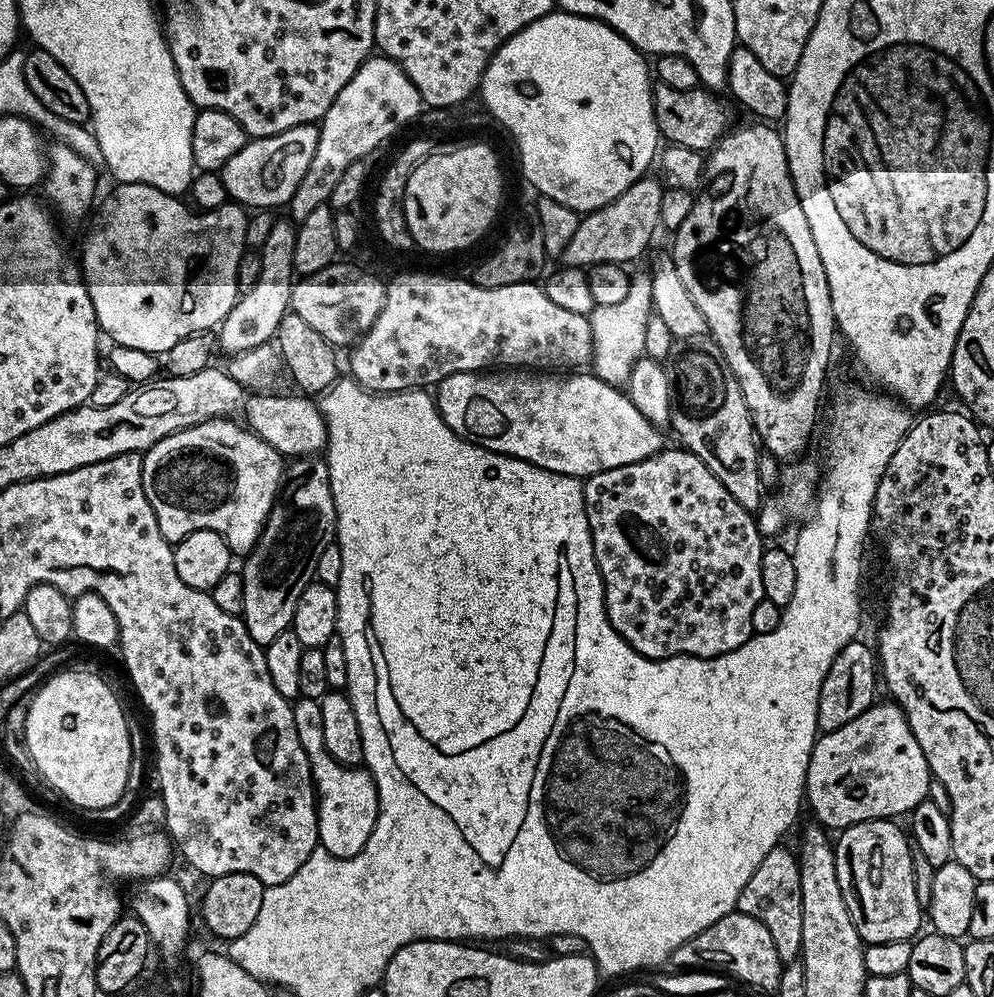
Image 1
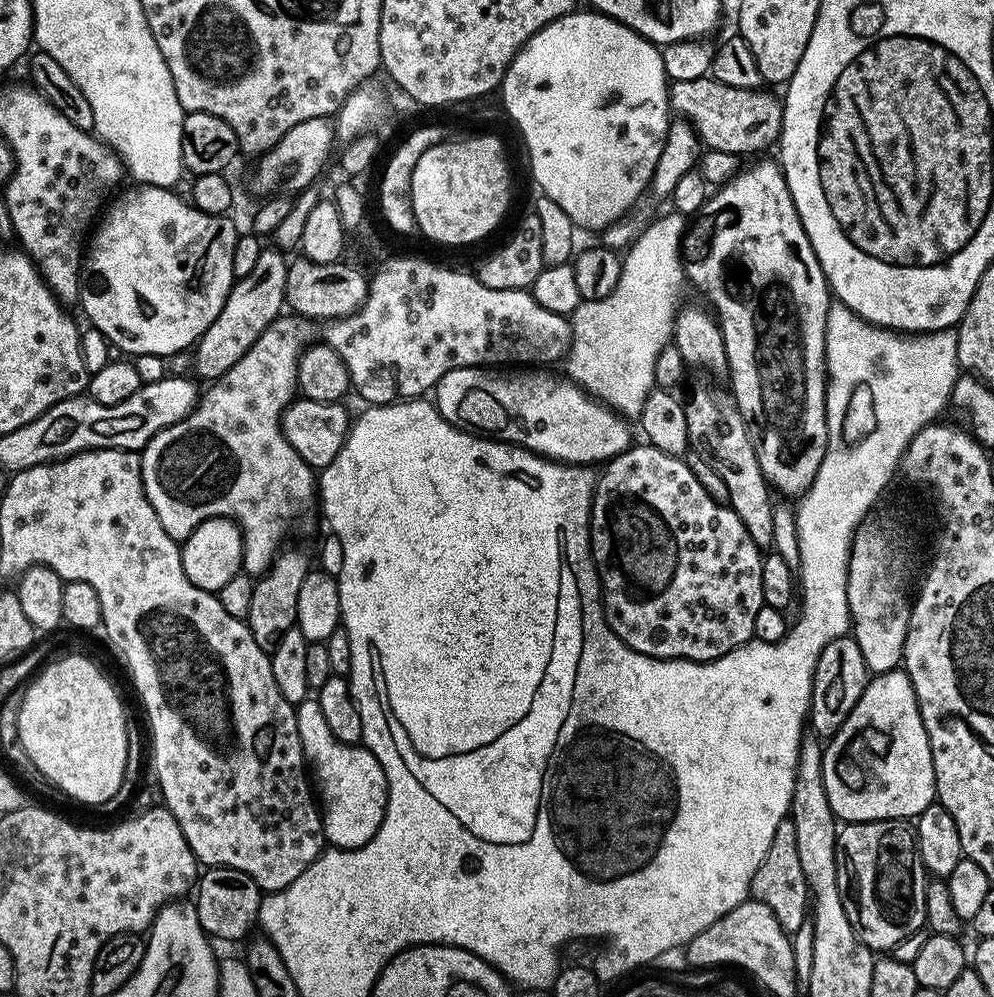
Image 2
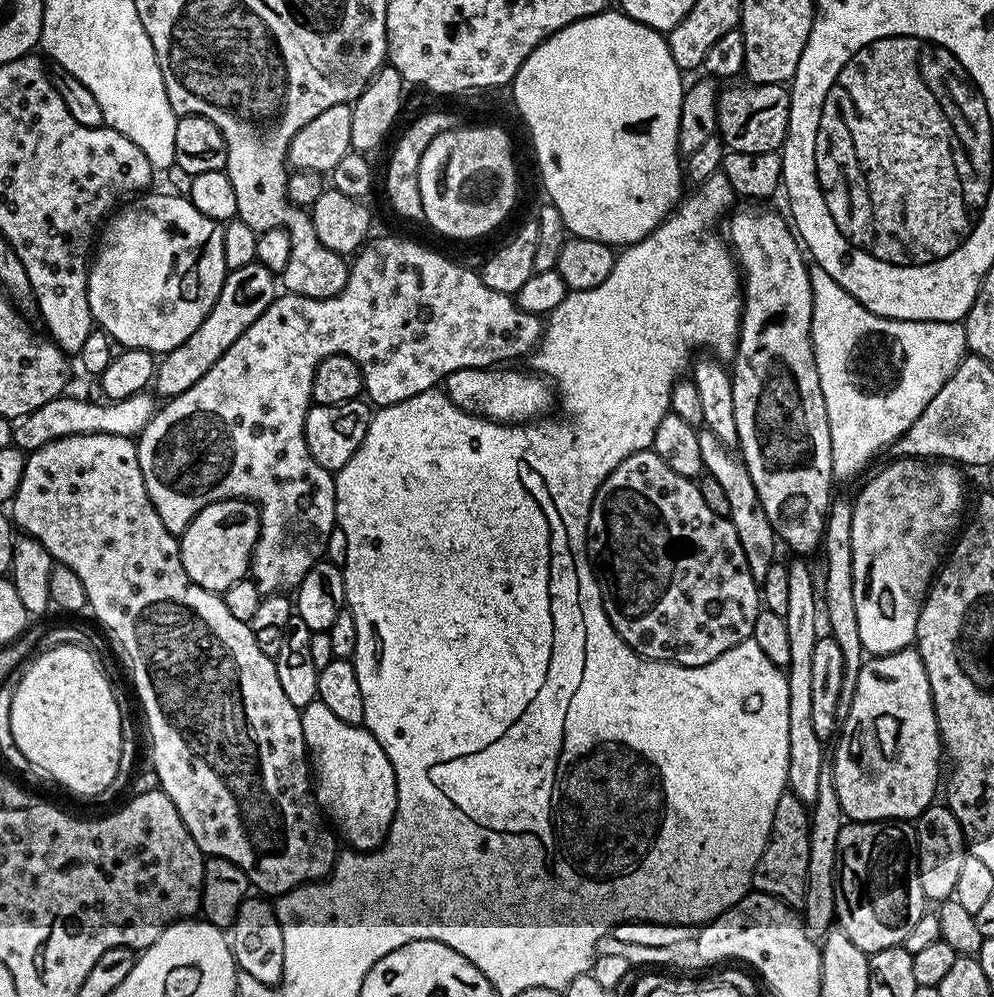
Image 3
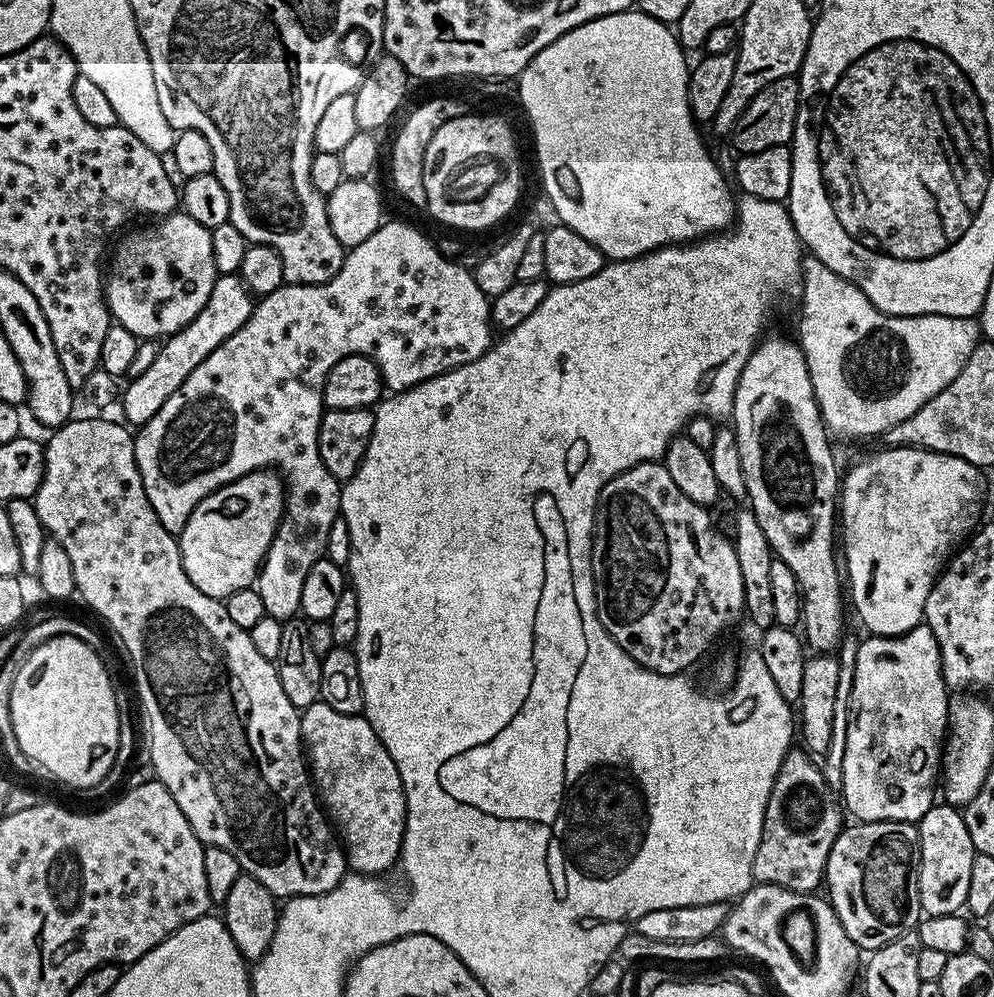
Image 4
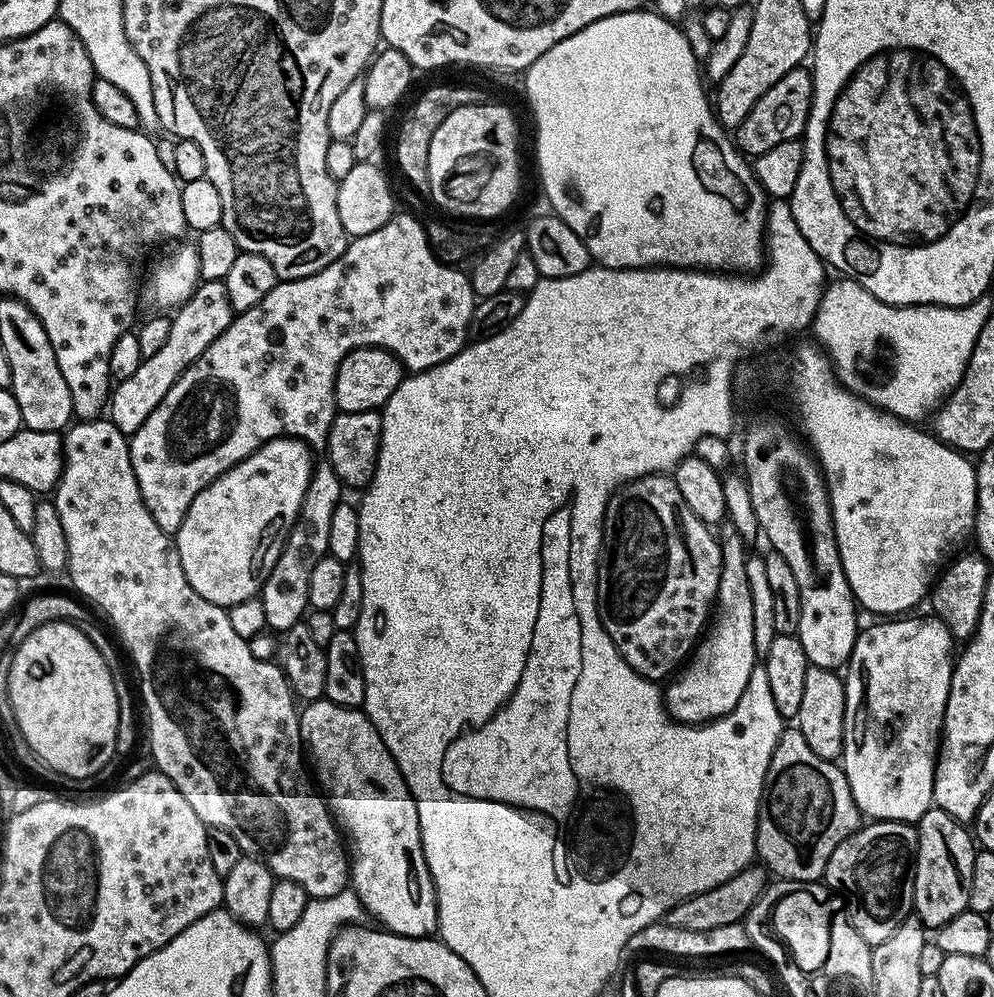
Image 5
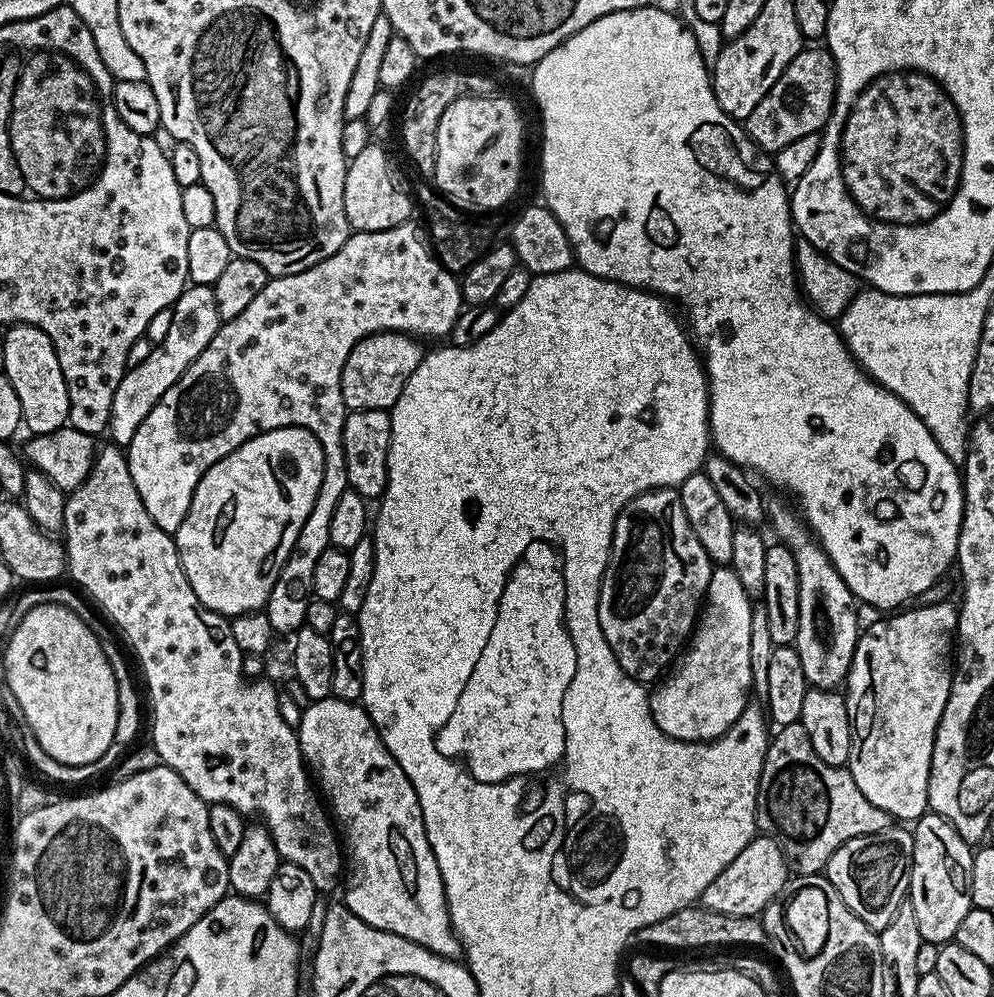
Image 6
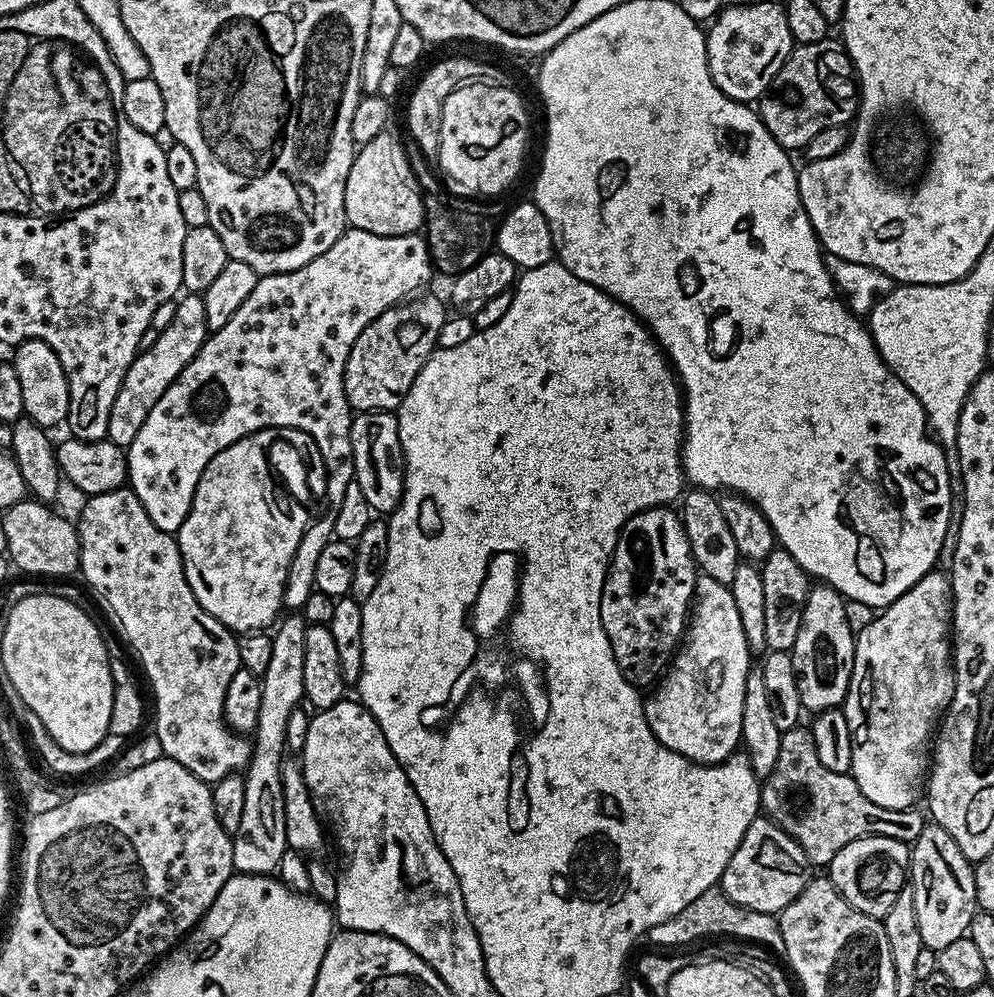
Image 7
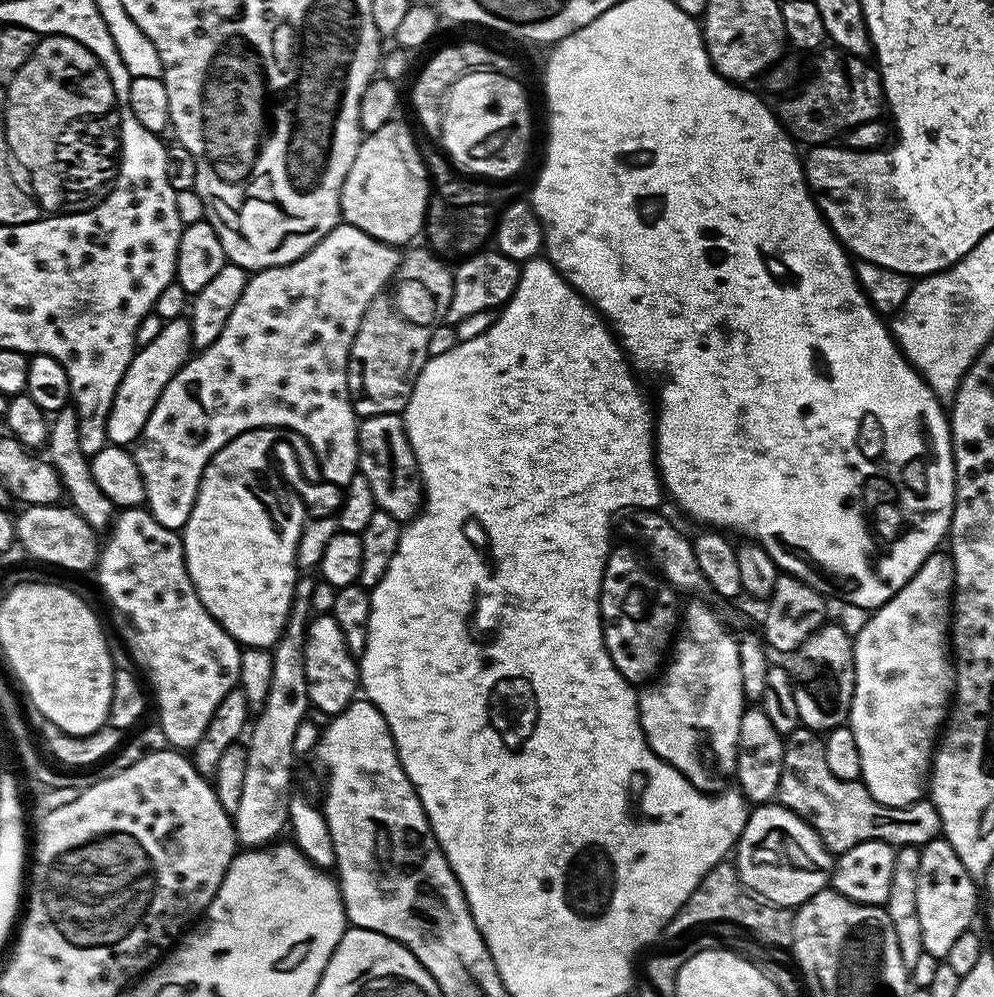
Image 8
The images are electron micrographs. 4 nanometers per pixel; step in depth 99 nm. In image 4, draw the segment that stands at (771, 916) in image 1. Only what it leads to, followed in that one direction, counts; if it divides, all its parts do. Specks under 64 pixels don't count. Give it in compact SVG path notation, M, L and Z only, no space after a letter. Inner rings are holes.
M789 750L784 755L782 766L774 778L774 786L770 790L770 798L766 802L762 838L758 842L758 850L754 854L752 863L752 878L756 884L777 884L795 892L815 893L819 889L816 887L819 884L821 887L824 880L824 867L828 861L830 850L842 831L842 823L840 824L842 808L837 801L836 805L834 801L828 800L830 788L825 783L821 765L817 761L812 761L815 759L807 751L796 751Z

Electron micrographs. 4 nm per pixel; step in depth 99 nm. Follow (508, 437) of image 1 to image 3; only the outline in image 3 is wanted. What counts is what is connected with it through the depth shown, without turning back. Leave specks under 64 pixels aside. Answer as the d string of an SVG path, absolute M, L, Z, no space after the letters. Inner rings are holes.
M493 366L458 370L448 376L446 395L462 411L479 414L485 420L495 420L497 424L526 424L551 413L548 411L552 404L554 408L554 392L549 381L531 371L515 372L512 368L515 367Z

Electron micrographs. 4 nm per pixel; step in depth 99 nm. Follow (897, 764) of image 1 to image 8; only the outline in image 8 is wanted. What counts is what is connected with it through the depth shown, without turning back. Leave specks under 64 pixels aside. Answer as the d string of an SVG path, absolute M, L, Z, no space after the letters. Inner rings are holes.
M937 550L922 562L922 566L894 594L894 598L887 600L882 607L875 609L872 616L860 628L860 633L854 636L854 662L856 663L856 681L854 682L854 694L852 695L852 709L848 715L848 724L854 734L854 742L858 742L858 758L862 758L862 770L860 771L860 780L870 790L870 794L878 802L886 806L906 806L913 804L915 800L921 799L926 792L926 781L930 776L930 769L934 759L934 753L938 747L938 737L945 727L946 721L950 715L950 705L954 700L956 690L956 670L954 667L954 656L950 651L950 625L954 615L954 589L956 587L956 575L952 565L952 557L947 551Z

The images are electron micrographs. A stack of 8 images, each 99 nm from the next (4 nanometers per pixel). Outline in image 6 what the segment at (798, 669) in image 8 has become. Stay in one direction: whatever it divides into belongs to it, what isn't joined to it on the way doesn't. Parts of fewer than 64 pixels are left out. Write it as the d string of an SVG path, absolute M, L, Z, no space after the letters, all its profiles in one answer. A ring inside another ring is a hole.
M769 499L766 504L766 520L776 531L775 539L794 554L798 562L798 634L794 645L798 658L802 658L802 674L806 674L812 688L836 690L849 679L852 659L858 639L856 612L852 609L854 597L846 586L830 558L820 547L804 517L791 503Z

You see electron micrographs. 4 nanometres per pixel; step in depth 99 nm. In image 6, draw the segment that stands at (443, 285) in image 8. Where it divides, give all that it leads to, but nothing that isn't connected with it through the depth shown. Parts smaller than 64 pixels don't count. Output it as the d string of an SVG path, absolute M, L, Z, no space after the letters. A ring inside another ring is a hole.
M376 332L372 336L365 336L352 347L346 358L346 366L342 366L342 398L345 409L359 410L361 408L392 409L398 402L410 374L418 370L424 361L425 349L420 349L421 341L417 337L409 336L407 332Z

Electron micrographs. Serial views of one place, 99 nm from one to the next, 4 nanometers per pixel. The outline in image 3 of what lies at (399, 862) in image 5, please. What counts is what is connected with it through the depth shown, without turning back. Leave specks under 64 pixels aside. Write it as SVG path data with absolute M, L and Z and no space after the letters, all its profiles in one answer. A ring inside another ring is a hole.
M319 698L303 708L300 721L302 738L310 761L310 776L314 781L314 795L321 813L331 821L342 840L344 835L344 840L348 843L345 845L349 849L362 853L379 848L388 834L398 802L394 766L390 766L390 758L386 758L386 750L378 746L378 738L374 738L374 734L370 734L367 728L342 722L342 718L336 717Z

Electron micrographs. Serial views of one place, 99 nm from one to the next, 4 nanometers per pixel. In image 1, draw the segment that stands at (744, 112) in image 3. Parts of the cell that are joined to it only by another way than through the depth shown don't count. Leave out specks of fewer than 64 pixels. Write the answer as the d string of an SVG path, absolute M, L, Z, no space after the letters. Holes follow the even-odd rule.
M657 83L652 90L656 129L668 144L686 146L695 152L707 153L717 147L720 137L729 131L732 112L719 100L715 91L703 86L690 90L674 90L674 86Z

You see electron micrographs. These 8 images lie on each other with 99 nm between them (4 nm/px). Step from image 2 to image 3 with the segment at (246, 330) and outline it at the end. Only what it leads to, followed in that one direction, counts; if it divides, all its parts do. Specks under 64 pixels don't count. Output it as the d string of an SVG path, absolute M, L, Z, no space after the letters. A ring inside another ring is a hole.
M255 263L242 266L242 270L229 272L202 326L198 326L198 330L194 330L194 334L190 334L190 338L186 338L182 346L163 353L162 359L155 365L155 395L171 398L190 390L190 386L194 386L194 382L198 382L198 378L202 378L202 374L206 374L206 370L210 370L210 366L214 366L214 362L218 362L218 358L222 358L222 354L226 354L226 350L234 346L234 341L244 333L246 326L250 326L250 322L254 322L254 318L258 318L258 314L262 314L266 306L276 301L277 295L277 277L266 270L266 266Z

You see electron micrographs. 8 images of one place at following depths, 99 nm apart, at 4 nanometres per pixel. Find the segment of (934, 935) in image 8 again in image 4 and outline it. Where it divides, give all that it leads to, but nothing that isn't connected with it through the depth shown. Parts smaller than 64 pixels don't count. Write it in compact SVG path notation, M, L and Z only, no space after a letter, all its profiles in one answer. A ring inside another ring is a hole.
M947 802L933 803L932 808L918 822L920 830L920 869L918 870L918 894L920 910L924 916L951 916L966 905L966 894L970 894L970 866L978 855L970 830L966 830L963 815Z

